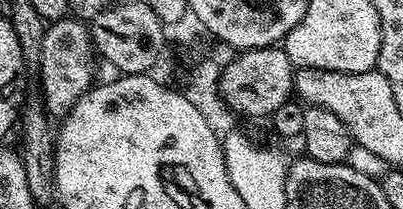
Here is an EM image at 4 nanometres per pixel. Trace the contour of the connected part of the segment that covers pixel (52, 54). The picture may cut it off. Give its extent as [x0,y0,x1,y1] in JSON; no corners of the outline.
[41,17,95,117]

